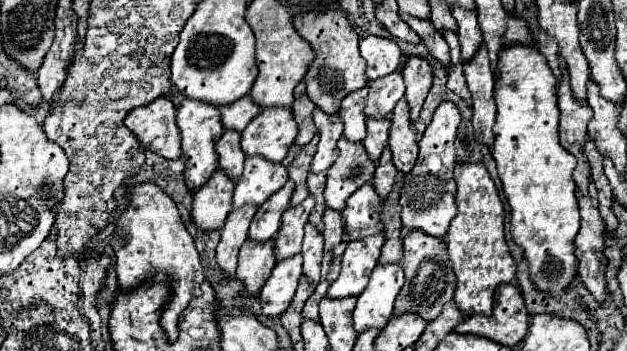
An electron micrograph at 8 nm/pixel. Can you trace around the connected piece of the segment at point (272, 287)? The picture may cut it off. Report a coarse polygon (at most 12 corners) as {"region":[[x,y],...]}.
{"region":[[300,253],[276,263],[260,291],[264,315],[288,309],[302,275]]}

